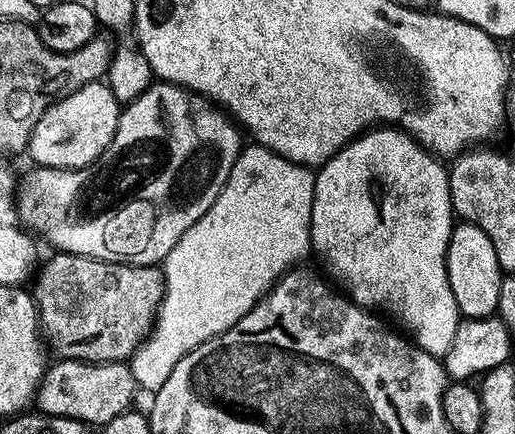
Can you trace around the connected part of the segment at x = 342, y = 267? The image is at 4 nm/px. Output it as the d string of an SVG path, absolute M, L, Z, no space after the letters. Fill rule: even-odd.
M370 128L316 170L309 228L312 252L325 260L328 276L344 290L349 300L370 311L390 313L413 344L438 359L444 358L447 347L451 347L459 320L445 266L455 214L449 190L449 169L440 164L444 165L401 129Z

